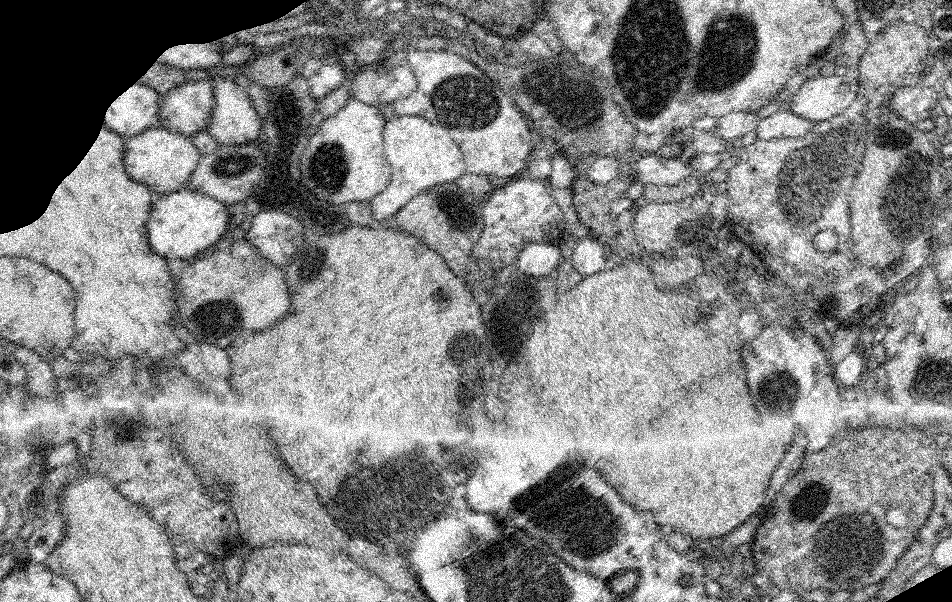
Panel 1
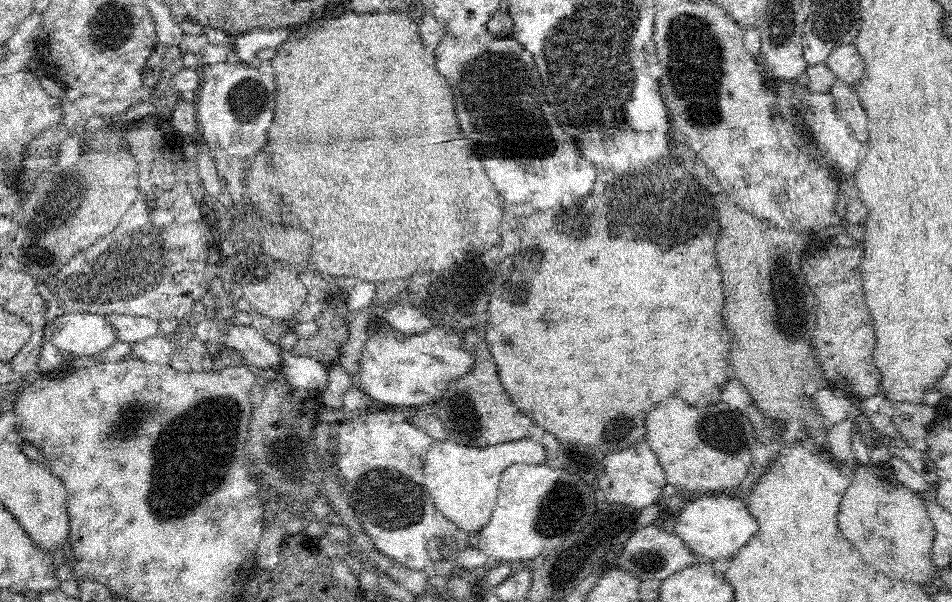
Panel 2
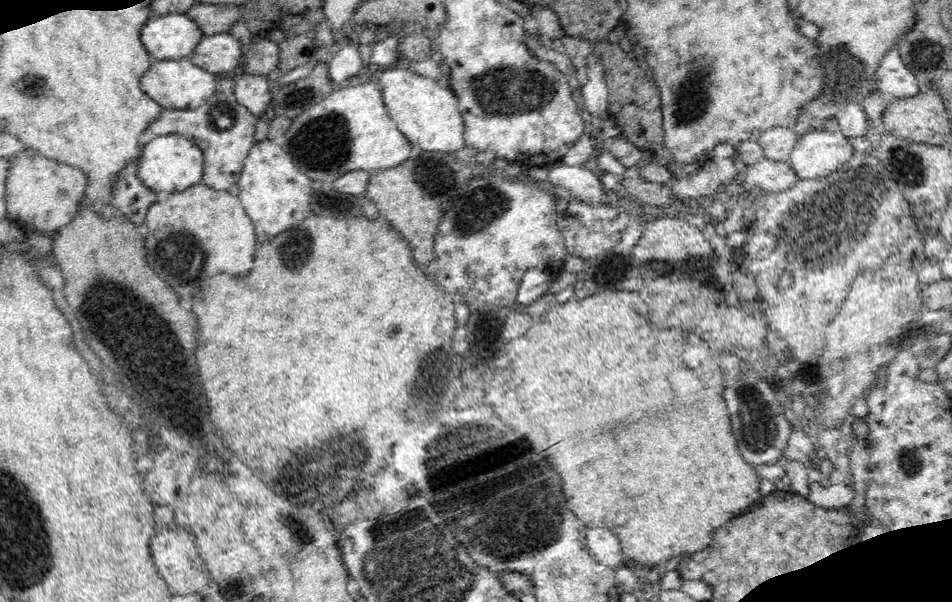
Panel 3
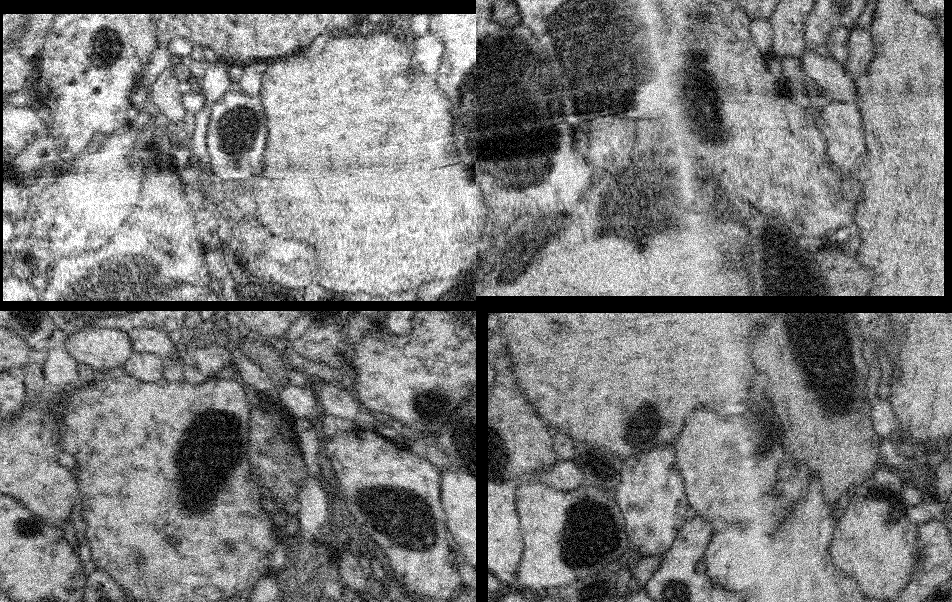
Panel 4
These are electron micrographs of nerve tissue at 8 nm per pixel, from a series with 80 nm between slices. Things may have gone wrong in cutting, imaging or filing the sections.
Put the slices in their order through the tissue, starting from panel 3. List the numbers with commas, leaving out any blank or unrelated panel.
3, 4, 2, 1

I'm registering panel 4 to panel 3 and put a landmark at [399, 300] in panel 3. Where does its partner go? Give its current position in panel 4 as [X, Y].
[552, 338]

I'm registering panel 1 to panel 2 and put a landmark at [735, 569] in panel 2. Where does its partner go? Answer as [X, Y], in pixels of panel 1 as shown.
[139, 199]

